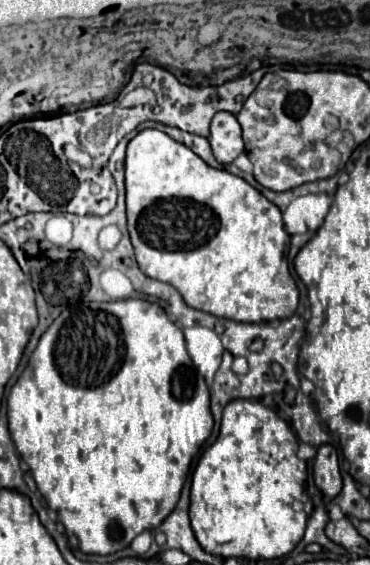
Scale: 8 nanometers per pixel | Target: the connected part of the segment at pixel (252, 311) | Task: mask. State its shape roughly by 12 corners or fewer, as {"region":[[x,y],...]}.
{"region":[[156,128],[128,142],[140,270],[236,322],[296,312],[278,206]]}

